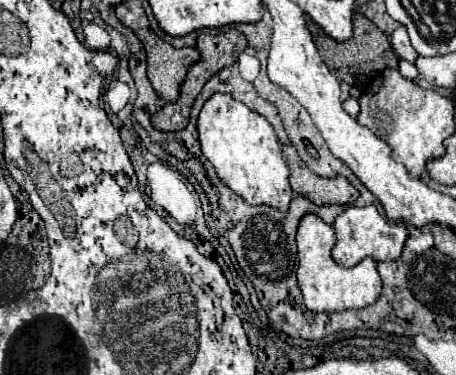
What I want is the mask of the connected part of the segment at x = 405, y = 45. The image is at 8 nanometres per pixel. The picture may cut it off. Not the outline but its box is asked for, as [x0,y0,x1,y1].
[391,25,417,63]

